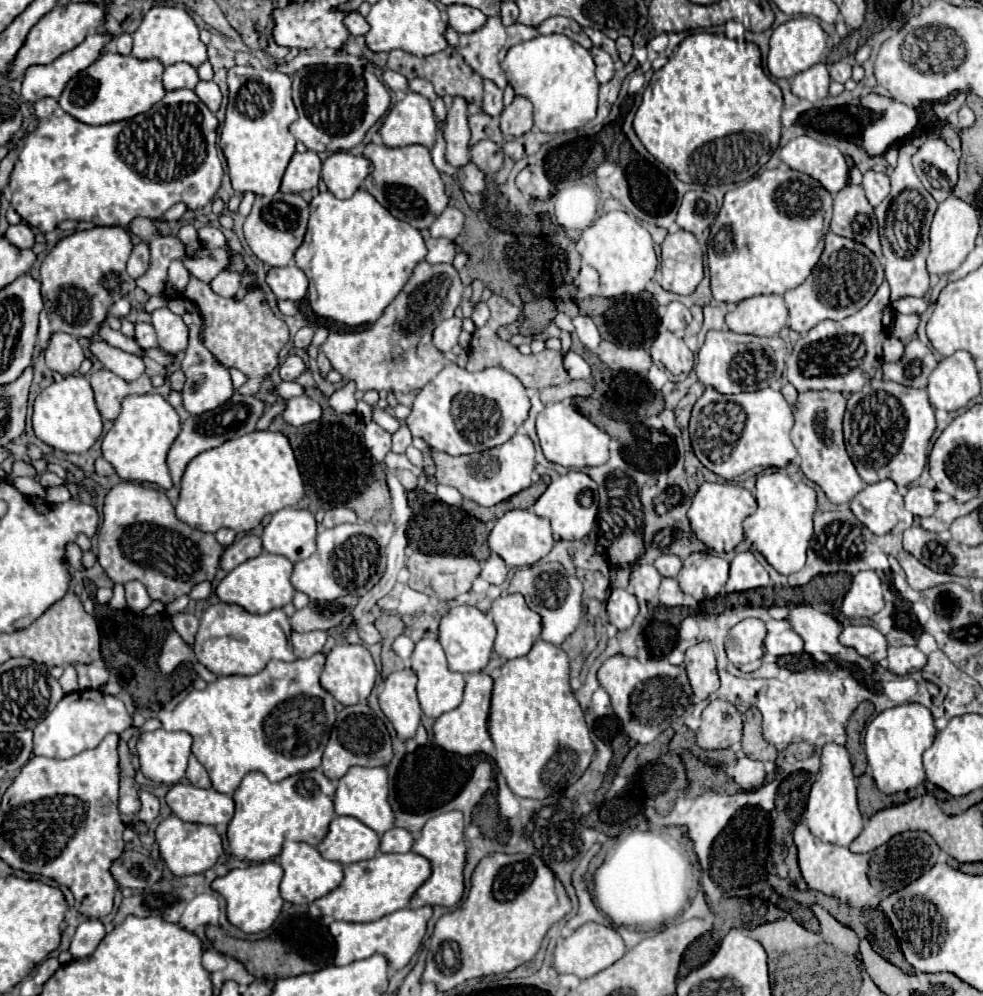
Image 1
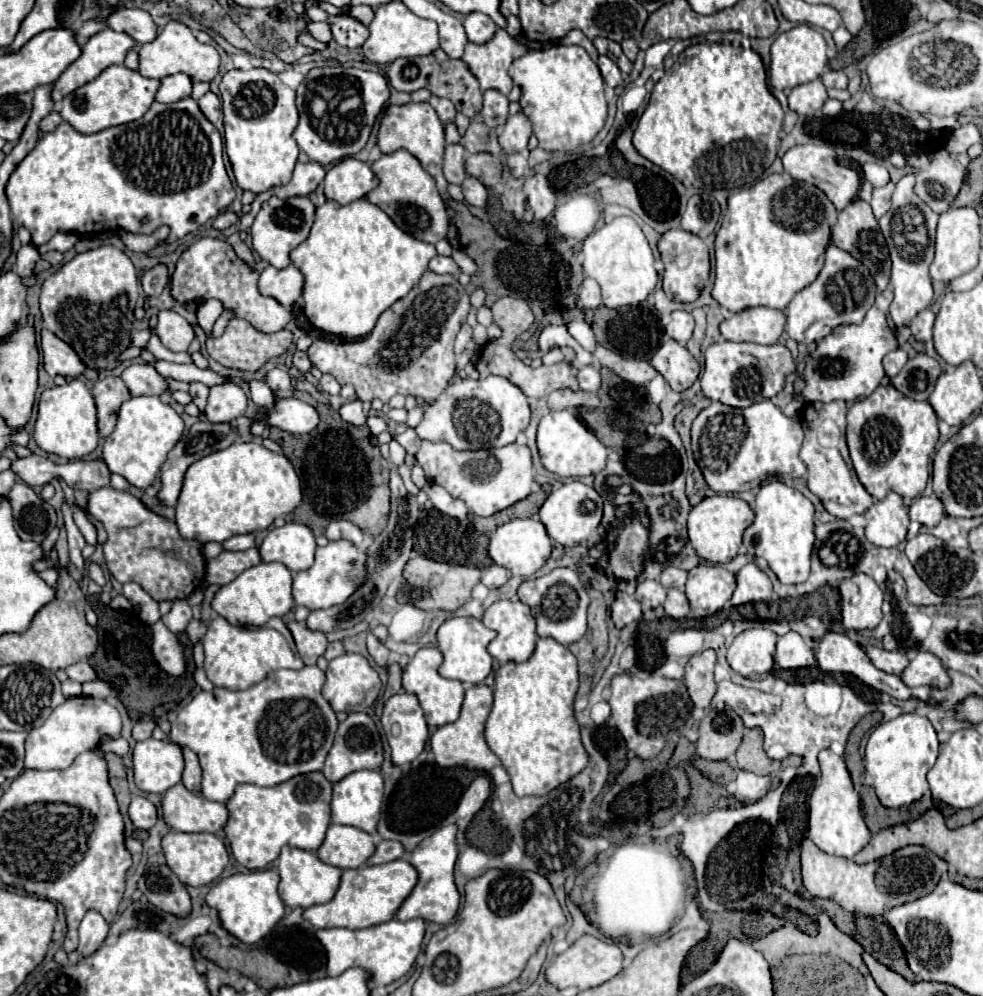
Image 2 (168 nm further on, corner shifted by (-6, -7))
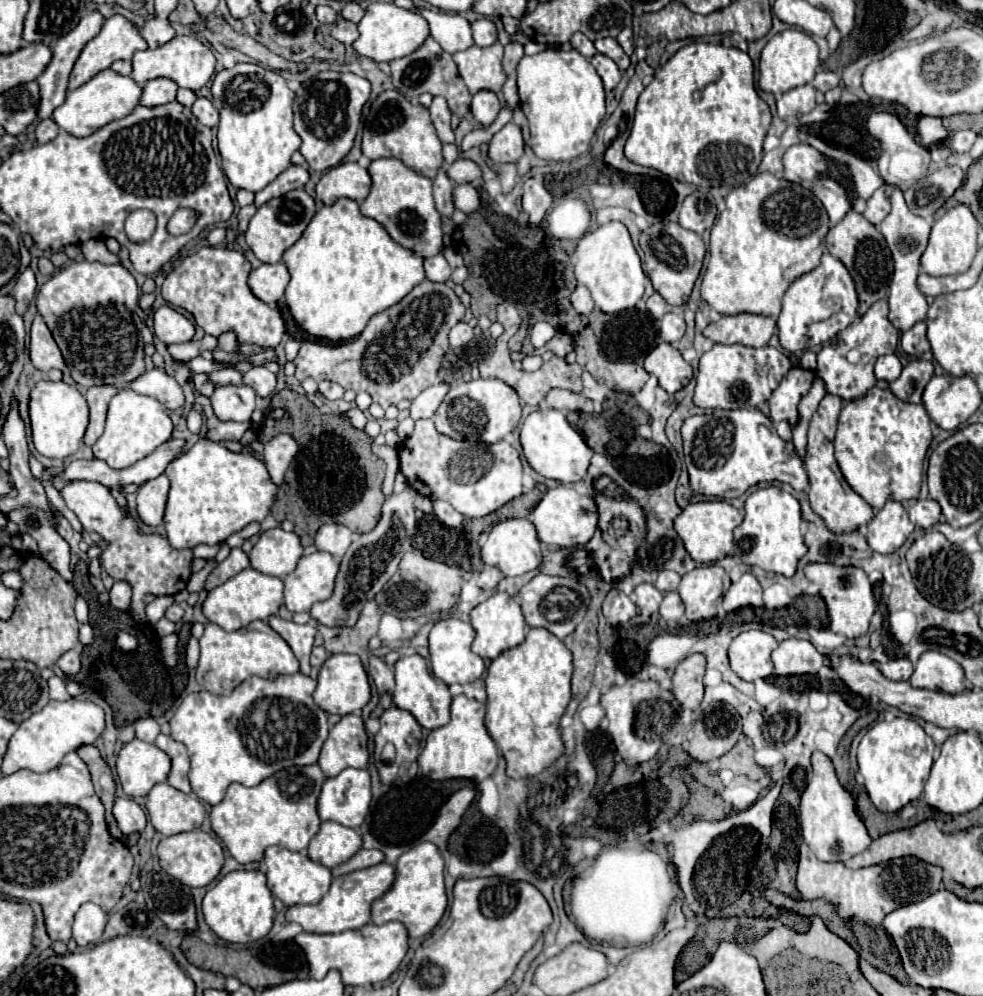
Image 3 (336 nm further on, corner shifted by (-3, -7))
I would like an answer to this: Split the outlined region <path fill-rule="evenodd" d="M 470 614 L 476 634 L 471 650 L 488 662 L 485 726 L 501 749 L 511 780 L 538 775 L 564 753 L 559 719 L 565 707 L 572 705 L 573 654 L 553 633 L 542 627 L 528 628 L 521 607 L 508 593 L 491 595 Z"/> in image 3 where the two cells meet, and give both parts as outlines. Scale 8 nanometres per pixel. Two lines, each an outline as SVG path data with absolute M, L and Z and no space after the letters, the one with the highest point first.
M500 592L491 595L487 601L479 603L470 614L470 622L476 634L473 644L471 644L471 650L484 661L489 662L497 658L505 649L511 649L525 640L528 626L525 623L522 609L515 598L508 593Z
M530 627L523 643L511 649L505 649L497 658L487 663L484 676L487 689L487 717L485 726L495 744L501 749L506 762L506 775L513 781L529 778L543 772L555 759L564 753L559 719L567 705L572 705L571 678L573 671L573 654L565 643L542 627Z

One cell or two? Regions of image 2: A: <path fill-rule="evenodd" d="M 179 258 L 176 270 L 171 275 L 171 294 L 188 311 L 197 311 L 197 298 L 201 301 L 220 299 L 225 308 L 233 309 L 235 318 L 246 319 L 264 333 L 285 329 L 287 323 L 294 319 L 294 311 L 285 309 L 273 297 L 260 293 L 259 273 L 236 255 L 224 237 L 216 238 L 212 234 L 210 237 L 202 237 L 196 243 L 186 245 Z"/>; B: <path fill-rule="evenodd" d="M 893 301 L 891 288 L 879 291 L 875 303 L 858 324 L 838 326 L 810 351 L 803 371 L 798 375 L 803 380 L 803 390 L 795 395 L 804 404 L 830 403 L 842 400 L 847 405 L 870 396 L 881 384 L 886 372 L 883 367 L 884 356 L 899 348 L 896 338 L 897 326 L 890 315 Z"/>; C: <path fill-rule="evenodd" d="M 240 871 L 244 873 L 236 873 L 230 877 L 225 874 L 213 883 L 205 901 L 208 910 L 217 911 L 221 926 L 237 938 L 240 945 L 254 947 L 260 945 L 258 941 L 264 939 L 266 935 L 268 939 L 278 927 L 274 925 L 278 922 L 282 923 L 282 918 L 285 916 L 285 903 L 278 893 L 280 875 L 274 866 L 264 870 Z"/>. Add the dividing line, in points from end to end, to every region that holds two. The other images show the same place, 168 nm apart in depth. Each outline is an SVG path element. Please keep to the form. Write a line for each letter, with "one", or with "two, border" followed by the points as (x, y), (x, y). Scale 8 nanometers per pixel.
A: one
B: one
C: one

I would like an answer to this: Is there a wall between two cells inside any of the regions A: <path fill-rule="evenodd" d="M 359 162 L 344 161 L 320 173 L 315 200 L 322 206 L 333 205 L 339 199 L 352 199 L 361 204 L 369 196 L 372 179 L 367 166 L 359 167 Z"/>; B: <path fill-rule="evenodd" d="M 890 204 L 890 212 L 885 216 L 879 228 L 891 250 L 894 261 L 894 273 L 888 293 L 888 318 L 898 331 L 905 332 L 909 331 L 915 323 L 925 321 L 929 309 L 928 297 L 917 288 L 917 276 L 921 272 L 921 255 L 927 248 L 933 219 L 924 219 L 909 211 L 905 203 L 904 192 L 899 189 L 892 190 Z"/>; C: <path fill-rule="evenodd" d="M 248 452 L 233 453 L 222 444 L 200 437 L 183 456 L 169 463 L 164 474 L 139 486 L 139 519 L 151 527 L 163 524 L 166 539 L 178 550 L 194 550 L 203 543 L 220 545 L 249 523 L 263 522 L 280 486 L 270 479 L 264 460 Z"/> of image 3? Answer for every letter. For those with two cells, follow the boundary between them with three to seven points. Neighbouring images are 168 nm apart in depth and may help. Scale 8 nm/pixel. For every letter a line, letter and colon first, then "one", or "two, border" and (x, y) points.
A: one
B: one
C: two, border (164, 473), (168, 479), (169, 487), (162, 523)

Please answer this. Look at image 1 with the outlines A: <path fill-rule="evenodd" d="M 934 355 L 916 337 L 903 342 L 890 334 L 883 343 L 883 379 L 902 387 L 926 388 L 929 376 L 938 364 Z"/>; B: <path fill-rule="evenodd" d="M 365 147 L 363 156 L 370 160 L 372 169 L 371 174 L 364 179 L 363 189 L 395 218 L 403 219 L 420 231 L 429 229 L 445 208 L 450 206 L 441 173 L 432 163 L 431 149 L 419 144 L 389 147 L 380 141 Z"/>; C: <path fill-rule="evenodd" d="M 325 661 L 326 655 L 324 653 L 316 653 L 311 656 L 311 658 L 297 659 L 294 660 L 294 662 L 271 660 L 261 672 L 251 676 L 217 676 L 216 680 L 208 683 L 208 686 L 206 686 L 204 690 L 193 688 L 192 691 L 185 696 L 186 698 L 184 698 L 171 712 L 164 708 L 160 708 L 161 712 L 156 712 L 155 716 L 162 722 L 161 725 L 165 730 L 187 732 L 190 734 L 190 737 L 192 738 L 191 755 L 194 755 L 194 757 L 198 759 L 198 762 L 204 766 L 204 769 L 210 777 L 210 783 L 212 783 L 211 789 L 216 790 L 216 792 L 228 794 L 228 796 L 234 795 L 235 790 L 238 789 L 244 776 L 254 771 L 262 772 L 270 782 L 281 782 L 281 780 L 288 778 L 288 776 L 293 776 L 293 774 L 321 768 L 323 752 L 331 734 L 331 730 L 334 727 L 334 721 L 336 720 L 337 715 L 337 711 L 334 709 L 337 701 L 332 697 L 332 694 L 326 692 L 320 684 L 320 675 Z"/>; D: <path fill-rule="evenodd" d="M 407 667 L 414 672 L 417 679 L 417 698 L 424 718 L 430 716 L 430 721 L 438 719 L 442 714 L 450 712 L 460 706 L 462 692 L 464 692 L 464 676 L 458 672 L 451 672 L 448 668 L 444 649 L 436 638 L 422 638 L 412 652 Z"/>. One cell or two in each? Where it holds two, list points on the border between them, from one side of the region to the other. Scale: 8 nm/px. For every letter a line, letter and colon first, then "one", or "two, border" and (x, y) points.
A: two, border (905, 342), (902, 354), (896, 361), (883, 363)
B: one
C: one
D: one

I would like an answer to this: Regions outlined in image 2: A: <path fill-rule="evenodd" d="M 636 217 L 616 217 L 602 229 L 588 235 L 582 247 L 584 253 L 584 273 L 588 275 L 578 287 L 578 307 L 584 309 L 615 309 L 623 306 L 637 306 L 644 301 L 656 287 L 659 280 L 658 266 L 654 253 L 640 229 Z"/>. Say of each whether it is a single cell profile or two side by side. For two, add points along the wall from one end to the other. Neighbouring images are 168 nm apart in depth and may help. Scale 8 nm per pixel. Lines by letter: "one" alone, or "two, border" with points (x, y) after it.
A: two, border (587, 277), (591, 277), (597, 283), (603, 306)

